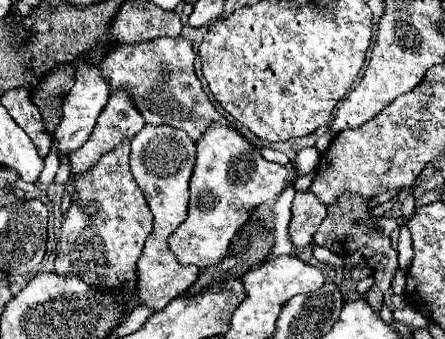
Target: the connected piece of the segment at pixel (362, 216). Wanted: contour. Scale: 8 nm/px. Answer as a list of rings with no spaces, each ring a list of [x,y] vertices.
[[[343,195],[337,205],[331,205],[327,209],[327,217],[319,225],[317,233],[313,235],[313,243],[327,247],[329,251],[347,257],[353,251],[361,251],[365,259],[369,259],[371,267],[375,269],[377,277],[375,285],[366,293],[366,300],[376,311],[380,312],[383,303],[383,295],[391,287],[391,277],[395,273],[397,265],[397,249],[391,247],[391,231],[397,227],[393,219],[369,219],[369,201],[359,199],[359,195]]]

